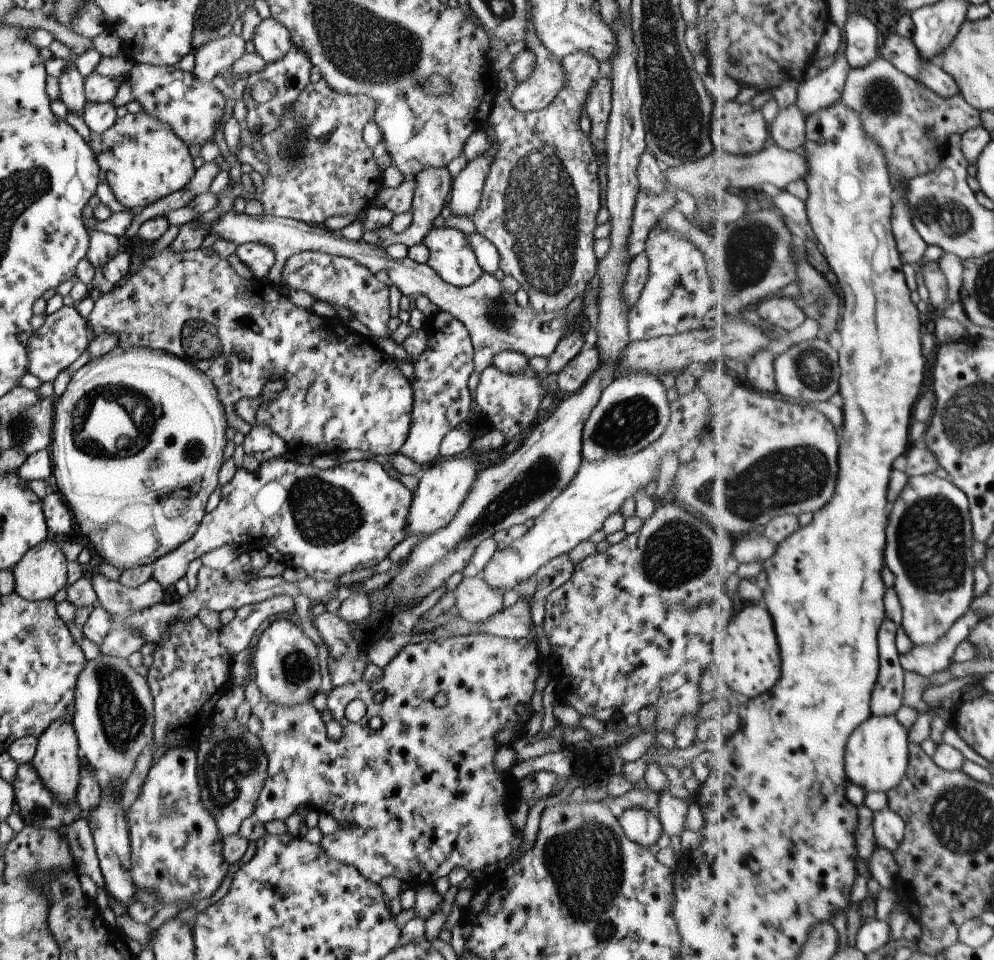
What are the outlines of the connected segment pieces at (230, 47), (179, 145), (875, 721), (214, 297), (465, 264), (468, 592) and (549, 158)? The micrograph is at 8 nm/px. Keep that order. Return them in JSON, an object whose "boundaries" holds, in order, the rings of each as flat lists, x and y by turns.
{"boundaries":[[[237,34,209,40,193,50,195,58,191,73,203,83,211,83,217,74,229,69,243,54,245,44]],[[142,111,137,114,127,113,123,118,116,119,108,130,99,135,90,134,90,146,95,163,98,165,98,169,105,172,107,185,115,199,125,208,131,210,139,210,173,192,182,190,196,171,187,146,166,127,146,116]],[[873,715,861,724,846,747,848,780,867,791,889,793,899,787,910,767,910,730,895,715]],[[169,245,166,248,163,248,163,251,155,251,154,253,151,253,150,255,145,255,142,258,142,261,140,262,140,266,138,269,133,271,132,273,129,273,129,268,127,274,123,276,123,278,120,279,120,283,116,287,110,287,110,289,102,288,101,294,97,300,95,300,93,304,93,309,91,312,89,312,89,316,86,318,86,330,89,332,89,335,92,337,97,337,100,335,114,335,117,340,116,346,119,346,121,349,125,349,128,347,146,347,151,348,157,351,162,351,165,353,170,353,172,356,181,357,182,360,185,360,187,364,191,364,194,366,196,370,199,370,204,376,207,376,207,379,212,382,214,385,215,391,218,395,218,400,220,401,220,404,222,405,225,421,226,424,233,428,234,431,241,433,242,435,247,435,250,431,252,426,247,424,247,422,243,422,233,411,233,404,239,400,239,398,260,398,263,386,269,381,269,378,271,376,279,376,284,381,283,389,274,397,273,399,267,400,267,402,261,404,259,408,257,408,256,412,256,423,257,425,265,426,268,430,271,430,276,436,279,436,279,439,282,439,287,448,289,448,290,454,293,454,294,456,303,455,308,456,312,459,315,459,316,457,322,456,322,455,331,455,336,454,337,456,340,453,345,452,346,450,361,450,363,452,370,452,372,455,391,455,393,453,398,453,399,448,401,447,401,444,405,441,405,438,407,438,407,434,409,431,409,424,410,424,410,415,411,415,411,406,413,405,413,390,411,389,410,382,405,378,405,376,402,376,400,371,396,368,395,363,393,360,391,360,388,356,384,354,381,350,379,350,375,344,373,343,372,338,367,338,365,336,362,336,358,334,357,332,354,332,351,328,349,328,345,323,342,323,339,318,336,316,333,319,332,318,321,318,321,316,317,316,313,311,310,310,303,310,303,308,299,308,295,306,295,304,291,304,291,302,288,300,287,297,284,297,283,291,282,291,282,285,275,286,274,284,271,284,269,282,264,282,263,280,259,280,255,277,251,277,249,280,243,280,243,278,240,278,235,273,235,270,229,266,229,262,227,262,226,259,223,260,223,258,219,258,217,254,213,254,213,252,209,248,201,249,197,248,194,250,189,250,186,252,176,252,169,248]],[[432,227,421,243,429,250,426,266,445,283,469,287,483,272,459,230]],[[463,576,454,595,458,616,469,623,483,623,503,609,502,594,490,588,481,576]],[[575,52,561,59,560,66,562,67,562,74,564,75,562,87,559,88,555,98,551,100,551,103,542,110,531,113,519,113,507,102,505,90,499,92,499,96,497,96,497,100,495,100,495,108,493,108,493,112,490,112,488,116,488,122,491,123,492,127,491,134,493,136,493,142,497,144,499,150,493,152,492,160,489,164,486,178,484,179,479,205,475,213,469,217,469,220,475,227,475,231,480,236,483,236,483,238,496,249,498,253,498,268,501,269,503,275,512,277,519,284,519,287,525,290,529,306,536,312,555,312,565,309,577,294,583,294,583,297,587,296,587,298,591,298,591,296,595,298,595,289,589,290,587,284,589,284,593,276,595,276,596,265,598,264,597,258,595,258,595,254,593,253,594,239,592,233,596,227,595,216,600,209,599,180,597,178,596,154,590,144,588,134,581,132,578,123,581,111,586,104,588,91,595,78,599,76,598,61,586,53]]]}

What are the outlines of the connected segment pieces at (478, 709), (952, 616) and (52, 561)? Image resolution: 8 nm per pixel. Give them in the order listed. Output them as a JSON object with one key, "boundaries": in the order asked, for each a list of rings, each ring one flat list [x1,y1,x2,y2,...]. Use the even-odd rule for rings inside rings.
{"boundaries":[[[472,633,409,644,401,648,387,662,387,665,383,666,383,674,375,682,359,680,355,683,332,688,331,692,326,696,326,708,331,713,332,719,337,721,343,729,343,736,339,740,335,740,335,742,327,738,326,729,321,721,320,714,310,701,303,701,297,705,287,707,286,705,275,705,262,699,251,708,251,716,247,720,247,731,257,735,268,761,266,778,252,812,255,815,255,822,263,826,271,820,285,821,288,816,296,812,298,806,304,806,330,815,337,822,338,828,333,833,323,835,319,842,322,850,339,863,353,866,366,880,377,884,379,884,380,878,393,876,410,886,433,886,438,878,446,877,453,868,461,867,469,873,474,870,479,871,486,865,495,864,507,858,522,842,522,834,515,832,509,821,509,813,512,810,512,806,521,799,521,783,513,780,507,774,507,770,499,772,493,766,492,759,497,750,501,747,508,747,512,743,514,740,513,736,520,728,519,718,517,718,513,706,521,704,533,712,531,697,534,693,534,682,540,674,541,660,535,642,529,637,505,639,502,637,491,637,487,634],[439,692,442,692,447,697,447,702,445,702,443,708,435,708,433,706,433,698],[378,694,383,695,381,696,381,702,375,700,375,696],[355,699,363,702,366,710,358,722,351,723,345,719,344,709,348,702]],[[935,474,909,478,905,490,895,502,891,524,887,528,887,566,895,572,895,590,903,610,902,629,914,647,939,643,971,608,973,594,973,542,974,526,970,514,970,500,962,489]],[[48,539,31,548,11,570,14,594,24,600,34,602,52,599,56,592,68,586,66,580,66,561,60,552,59,543]]]}

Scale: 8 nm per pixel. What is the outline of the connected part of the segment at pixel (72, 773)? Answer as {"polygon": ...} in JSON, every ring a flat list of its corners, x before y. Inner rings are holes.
{"polygon":[[58,719,51,722,47,729,36,738,35,755,30,764,47,791,51,792,52,796,64,806,67,801,74,801,80,774,80,758,79,746,69,721]]}

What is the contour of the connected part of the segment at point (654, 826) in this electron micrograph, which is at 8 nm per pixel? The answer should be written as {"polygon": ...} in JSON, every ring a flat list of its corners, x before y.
{"polygon":[[639,808,623,810,618,824,626,838,647,848,657,841,662,832,658,818]]}

